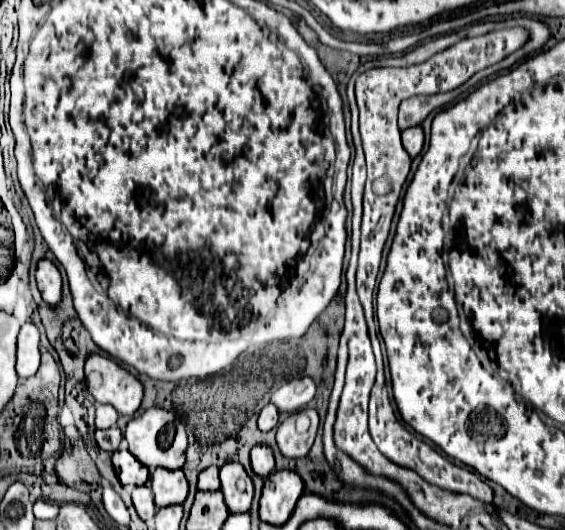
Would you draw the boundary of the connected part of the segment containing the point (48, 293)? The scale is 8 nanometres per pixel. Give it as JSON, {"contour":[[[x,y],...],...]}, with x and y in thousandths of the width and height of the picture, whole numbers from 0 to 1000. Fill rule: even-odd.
{"contour":[[[73,491],[65,498],[65,540],[76,558],[76,566],[87,577],[97,577],[108,570],[108,547],[112,547],[112,525],[101,509],[101,502],[87,491]]]}

